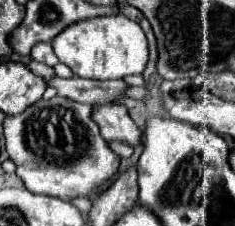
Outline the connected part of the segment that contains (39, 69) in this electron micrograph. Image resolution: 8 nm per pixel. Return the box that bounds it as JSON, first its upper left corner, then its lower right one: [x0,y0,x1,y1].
[28,61,56,80]

